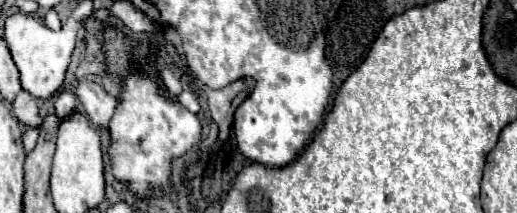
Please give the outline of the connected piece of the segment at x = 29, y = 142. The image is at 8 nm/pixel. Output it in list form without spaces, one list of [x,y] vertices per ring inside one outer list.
[[[28,128],[28,130],[24,130],[24,134],[22,134],[22,144],[24,144],[24,150],[26,150],[26,152],[32,152],[32,150],[34,150],[36,140],[38,140],[38,128]]]

